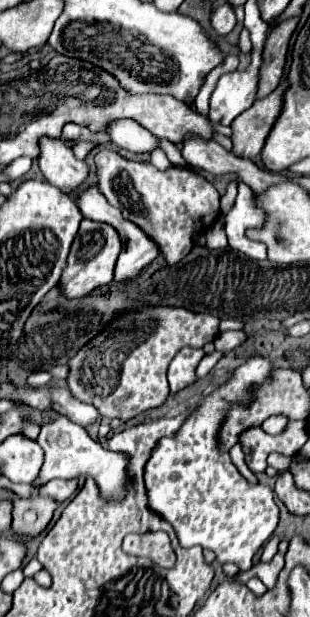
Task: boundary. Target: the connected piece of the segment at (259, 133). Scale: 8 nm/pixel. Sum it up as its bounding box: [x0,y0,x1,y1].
[232,81,286,159]

